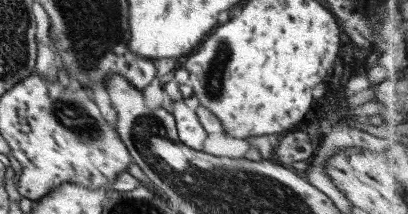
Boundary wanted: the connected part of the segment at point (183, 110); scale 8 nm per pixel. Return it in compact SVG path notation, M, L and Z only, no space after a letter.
M172 101L171 116L174 117L177 135L181 144L203 151L203 142L208 133L201 127L190 101Z

